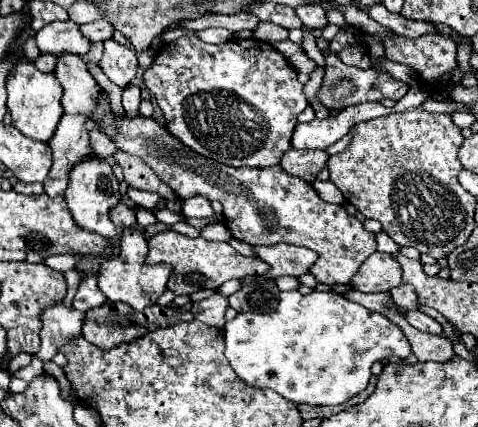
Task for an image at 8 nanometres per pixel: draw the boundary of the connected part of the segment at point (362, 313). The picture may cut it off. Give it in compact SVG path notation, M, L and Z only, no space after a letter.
M282 291L276 311L238 313L224 325L224 339L226 357L246 385L256 389L272 389L298 405L340 405L368 387L368 379L372 375L370 367L374 361L386 361L390 357L406 359L410 355L406 335L386 315L368 311L342 295L320 291L312 291L308 295L298 291Z

